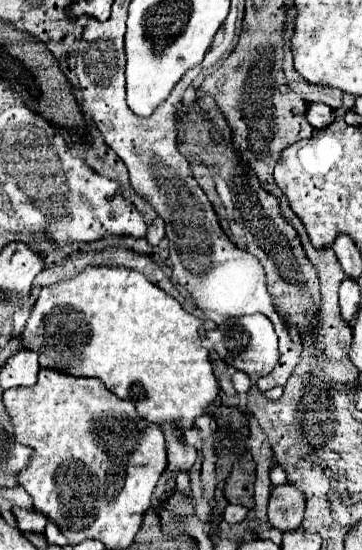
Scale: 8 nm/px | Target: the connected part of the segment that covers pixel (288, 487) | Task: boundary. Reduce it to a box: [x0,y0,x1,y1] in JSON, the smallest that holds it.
[267,482,305,532]

